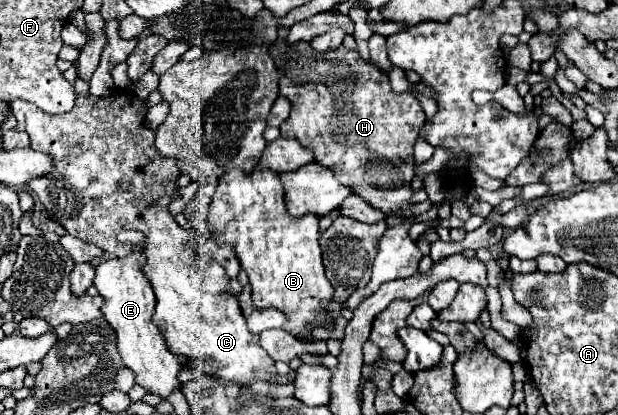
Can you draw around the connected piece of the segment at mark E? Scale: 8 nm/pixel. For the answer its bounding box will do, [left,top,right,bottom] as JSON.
[94,231,184,399]

